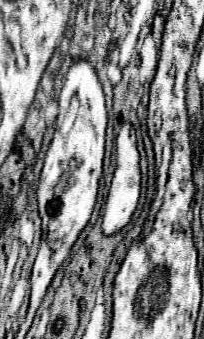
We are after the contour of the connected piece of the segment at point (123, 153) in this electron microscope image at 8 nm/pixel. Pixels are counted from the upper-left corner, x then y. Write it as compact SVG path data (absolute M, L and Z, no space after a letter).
M122 126L116 136L116 156L116 172L106 202L108 210L102 216L104 234L116 234L130 222L140 196L136 134L130 126Z

